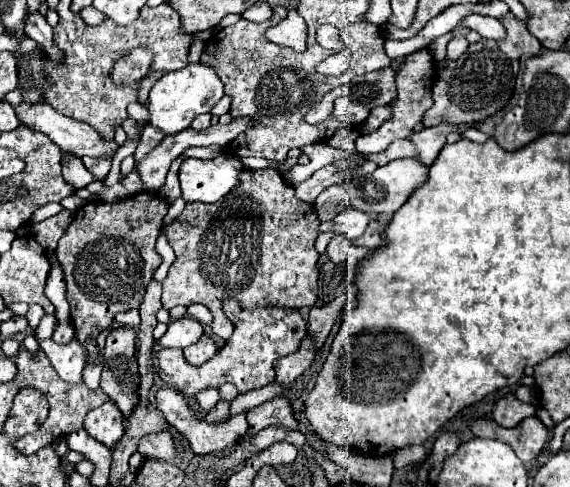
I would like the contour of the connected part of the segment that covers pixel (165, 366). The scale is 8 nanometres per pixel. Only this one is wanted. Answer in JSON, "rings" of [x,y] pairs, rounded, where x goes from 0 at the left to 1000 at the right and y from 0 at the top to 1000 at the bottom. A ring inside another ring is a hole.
{"rings":[[[404,610],[389,622],[393,647],[411,663],[407,692],[396,708],[358,749],[337,754],[326,745],[319,717],[281,717],[277,721],[277,770],[281,778],[309,795],[316,807],[344,813],[358,795],[386,795],[393,786],[407,786],[418,803],[456,799],[481,782],[481,741],[519,725],[526,700],[537,692],[537,659],[519,634],[502,630],[453,630],[453,634],[425,634],[418,614]]]}

